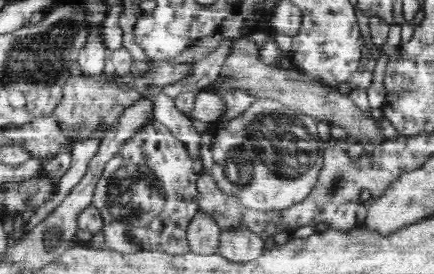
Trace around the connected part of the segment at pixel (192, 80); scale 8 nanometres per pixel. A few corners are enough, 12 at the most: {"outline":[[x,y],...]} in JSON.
{"outline":[[225,38],[194,65],[191,75],[165,86],[168,97],[199,93],[216,83],[237,39]]}

